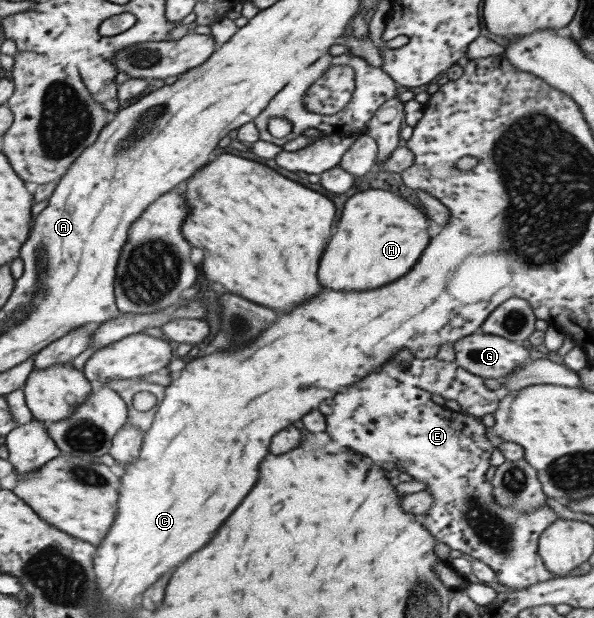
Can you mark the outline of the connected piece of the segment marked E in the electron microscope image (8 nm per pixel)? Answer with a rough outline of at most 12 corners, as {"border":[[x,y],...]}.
{"border":[[372,373],[321,400],[326,434],[426,485],[435,542],[522,590],[558,577],[484,476],[485,426]]}

